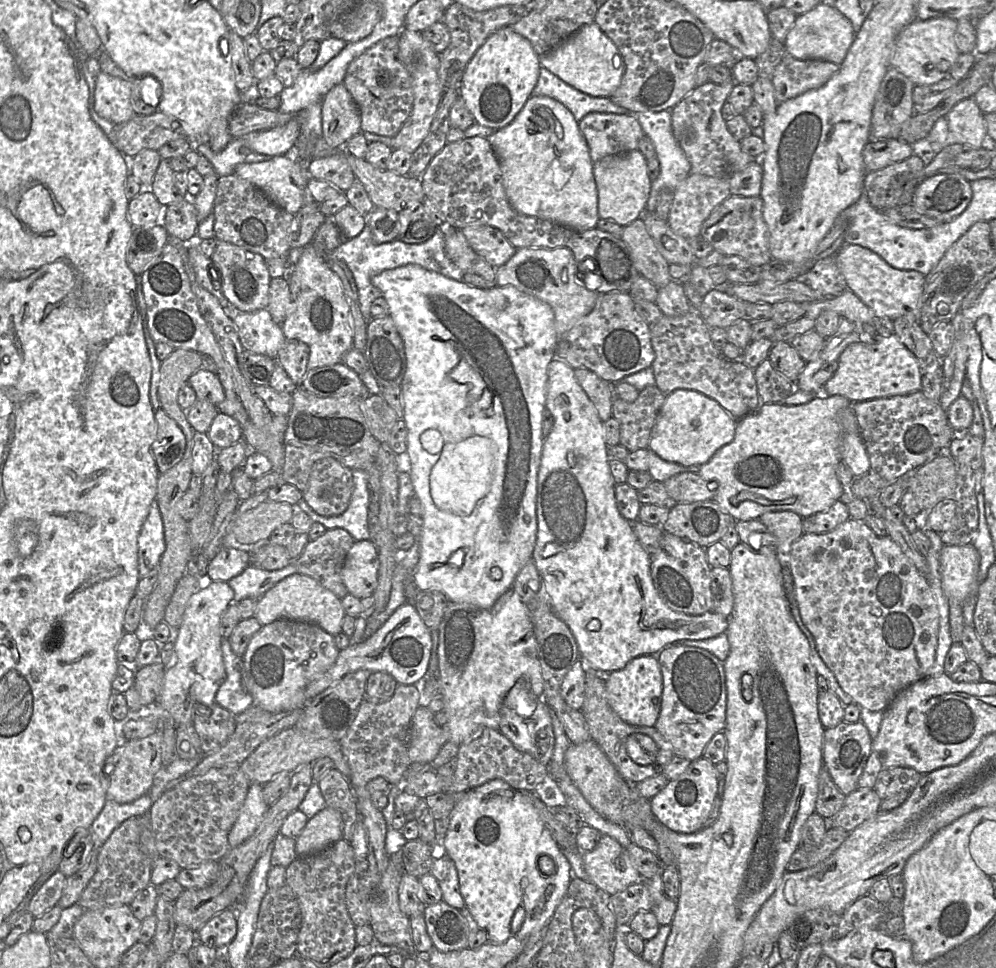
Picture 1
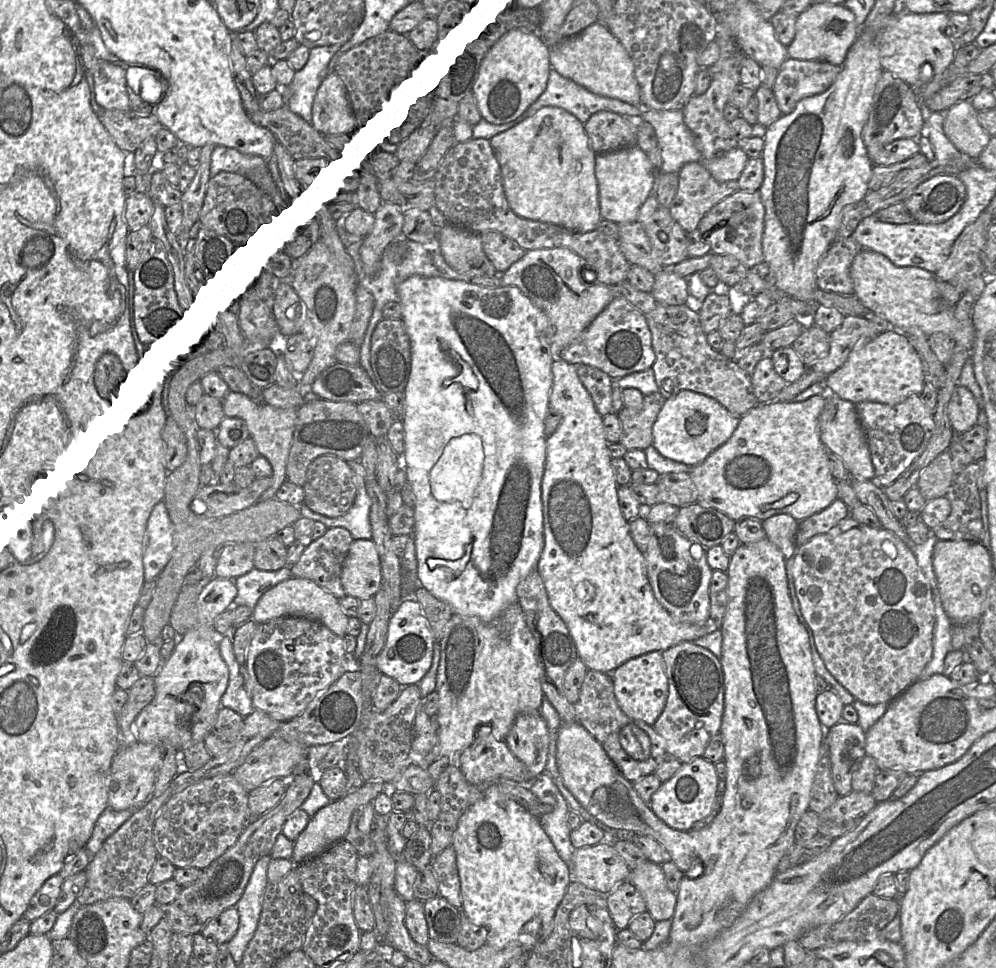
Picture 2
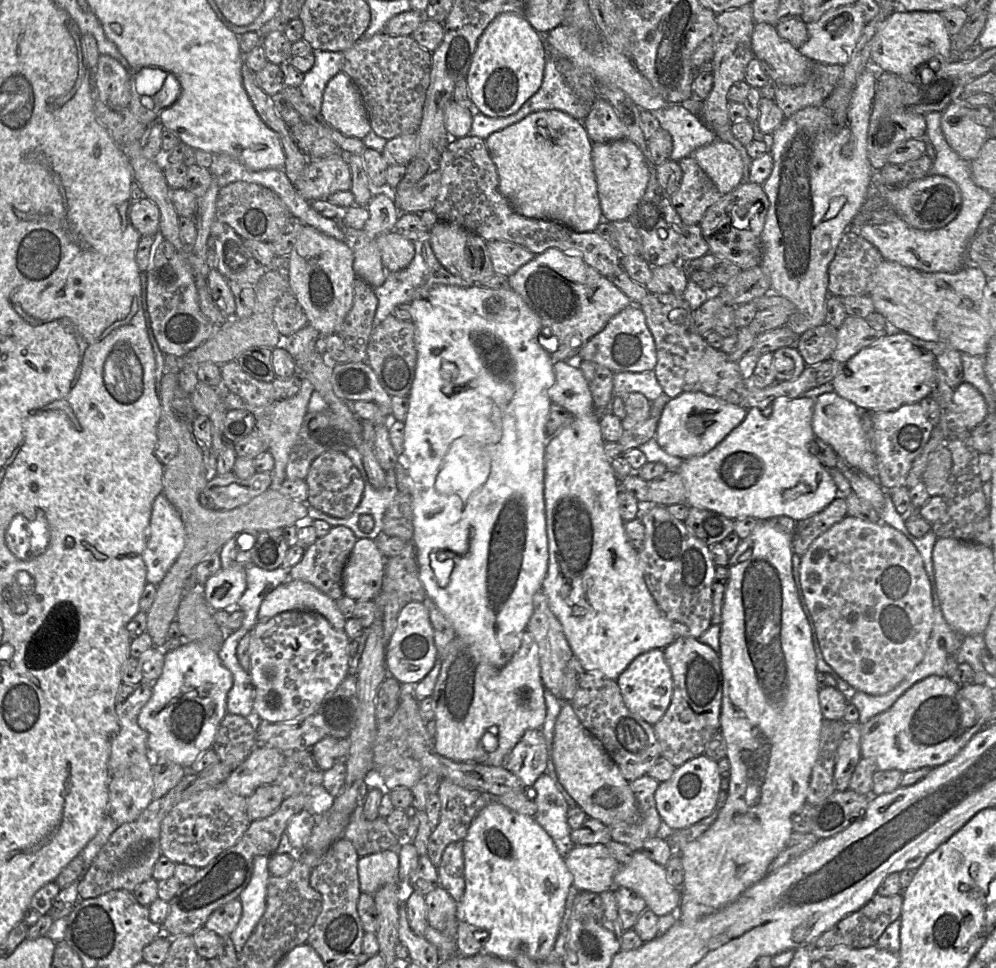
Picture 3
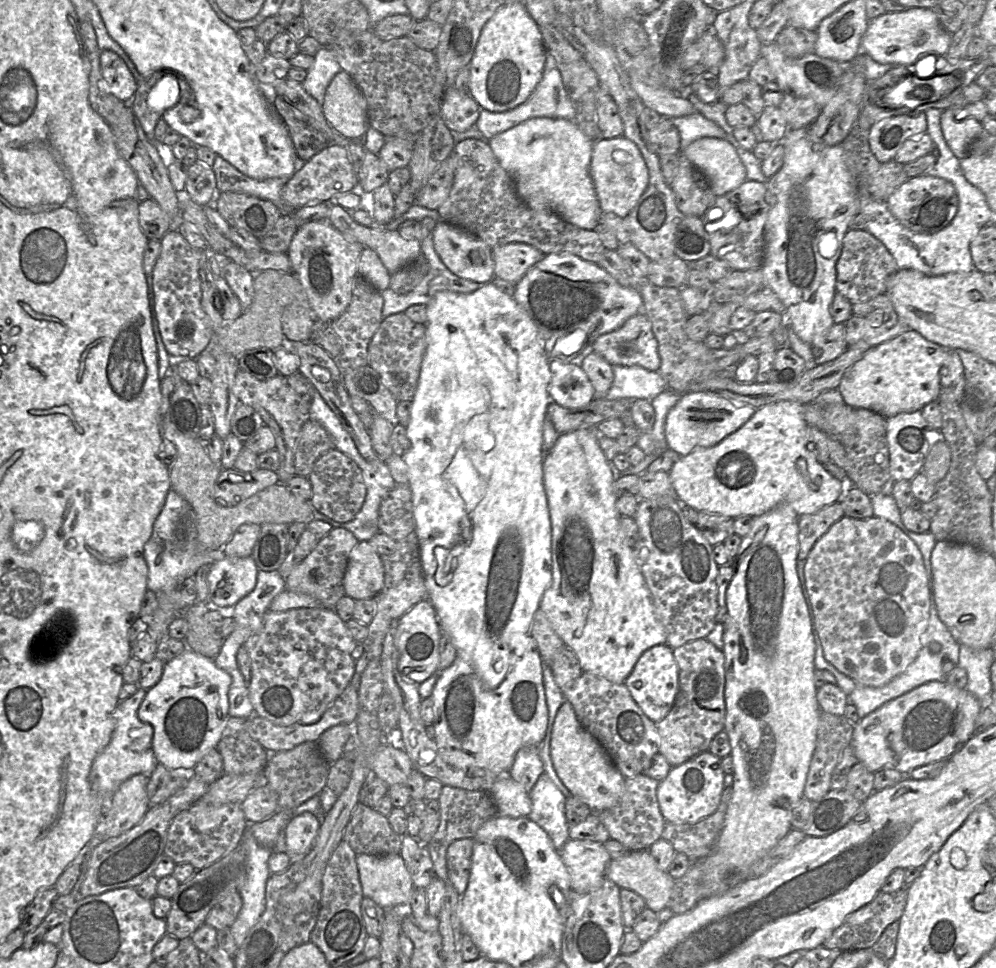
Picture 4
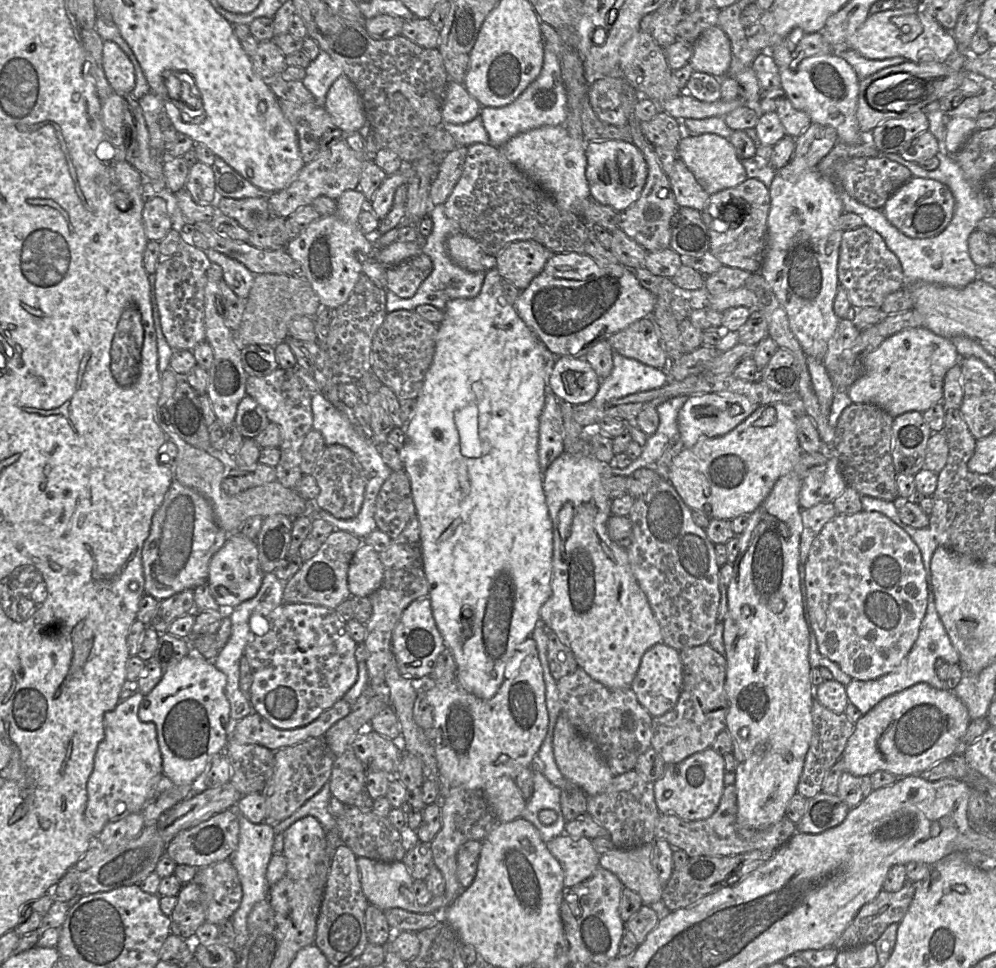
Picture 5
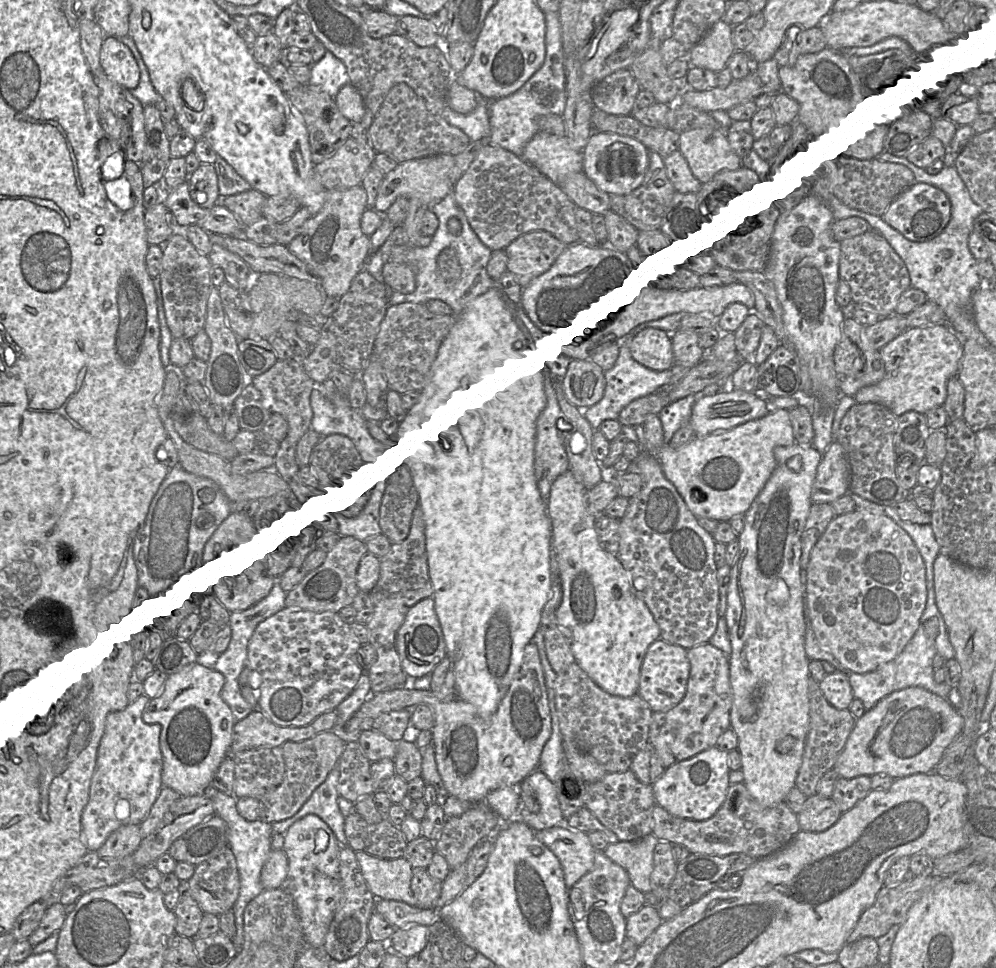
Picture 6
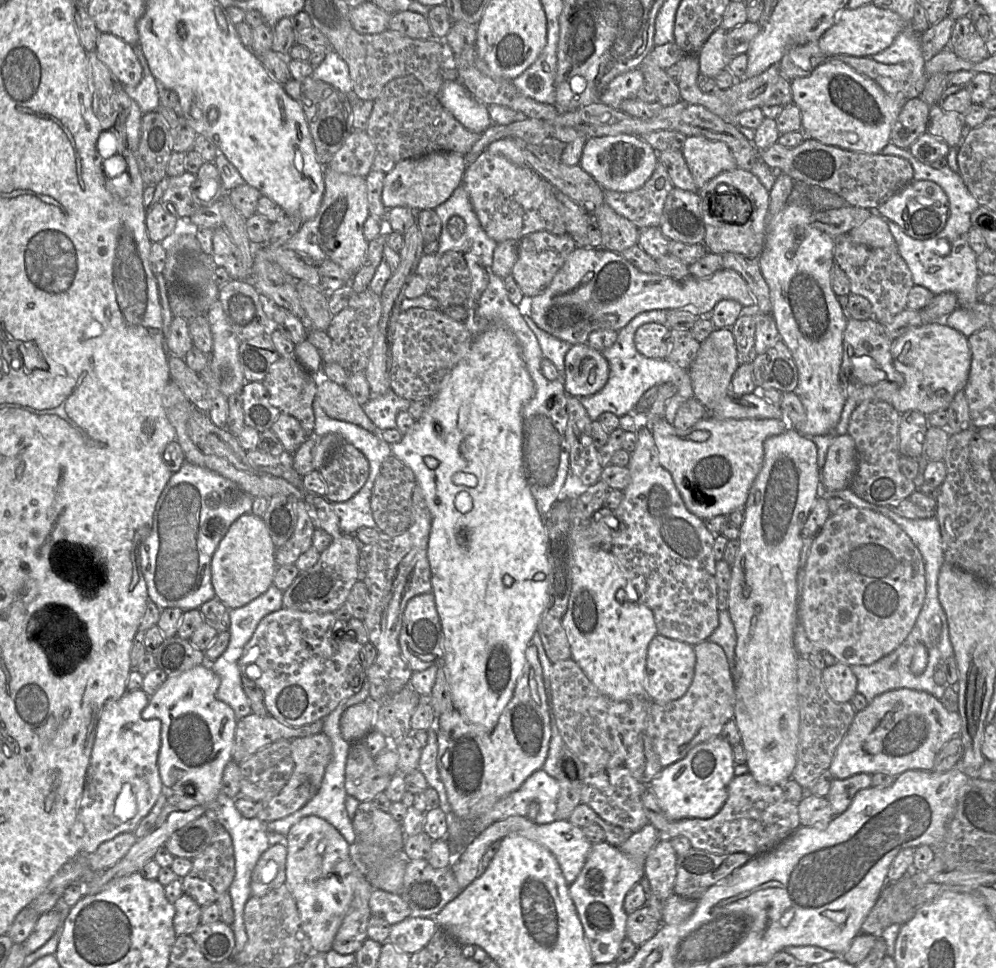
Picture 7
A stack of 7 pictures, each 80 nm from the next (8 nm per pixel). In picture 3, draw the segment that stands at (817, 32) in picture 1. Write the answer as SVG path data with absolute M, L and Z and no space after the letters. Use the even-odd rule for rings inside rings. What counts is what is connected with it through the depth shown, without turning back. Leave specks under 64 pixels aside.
M854 4L828 10L817 21L807 24L808 39L798 50L812 61L844 66L849 62L865 25L862 11Z

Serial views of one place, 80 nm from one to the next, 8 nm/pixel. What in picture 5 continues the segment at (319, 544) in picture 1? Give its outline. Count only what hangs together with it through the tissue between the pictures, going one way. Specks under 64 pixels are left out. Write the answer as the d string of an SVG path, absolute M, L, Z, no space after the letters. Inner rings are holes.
M334 530L320 545L316 554L304 562L299 571L284 585L283 603L307 604L335 609L351 598L348 589L348 569L353 555L361 546L362 539L348 532Z

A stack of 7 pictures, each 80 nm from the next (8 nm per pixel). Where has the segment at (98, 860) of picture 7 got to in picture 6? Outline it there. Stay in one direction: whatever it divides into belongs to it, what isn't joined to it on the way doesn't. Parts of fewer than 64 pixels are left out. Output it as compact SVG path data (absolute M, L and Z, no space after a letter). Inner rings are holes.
M139 825L121 826L109 835L96 852L102 858L123 858L132 855L141 840Z

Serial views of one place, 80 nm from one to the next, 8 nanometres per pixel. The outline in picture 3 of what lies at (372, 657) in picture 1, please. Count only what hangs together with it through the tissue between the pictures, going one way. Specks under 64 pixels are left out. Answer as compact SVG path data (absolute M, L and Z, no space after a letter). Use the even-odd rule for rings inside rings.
M410 602L402 607L396 628L386 644L387 674L402 685L416 685L432 670L436 660L437 650L428 610L422 602Z

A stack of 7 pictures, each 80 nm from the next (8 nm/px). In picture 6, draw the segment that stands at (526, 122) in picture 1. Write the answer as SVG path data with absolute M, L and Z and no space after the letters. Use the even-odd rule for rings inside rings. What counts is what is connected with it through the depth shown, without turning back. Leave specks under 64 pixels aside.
M539 131L526 144L522 159L559 185L569 174L583 171L583 152L576 151L566 136Z

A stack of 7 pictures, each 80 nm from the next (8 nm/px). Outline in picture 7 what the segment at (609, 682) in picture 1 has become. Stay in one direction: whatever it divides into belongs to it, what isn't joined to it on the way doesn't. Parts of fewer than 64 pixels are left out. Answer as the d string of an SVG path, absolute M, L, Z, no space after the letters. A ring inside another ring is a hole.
M658 633L648 646L644 679L645 696L656 704L666 704L681 698L691 685L695 663L696 656L692 645Z

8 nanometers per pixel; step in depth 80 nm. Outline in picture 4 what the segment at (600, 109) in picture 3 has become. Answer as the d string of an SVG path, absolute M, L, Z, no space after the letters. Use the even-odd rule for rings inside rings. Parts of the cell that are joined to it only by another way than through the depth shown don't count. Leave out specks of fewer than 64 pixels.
M601 86L596 94L596 113L603 139L624 136L624 126L617 105L607 90Z

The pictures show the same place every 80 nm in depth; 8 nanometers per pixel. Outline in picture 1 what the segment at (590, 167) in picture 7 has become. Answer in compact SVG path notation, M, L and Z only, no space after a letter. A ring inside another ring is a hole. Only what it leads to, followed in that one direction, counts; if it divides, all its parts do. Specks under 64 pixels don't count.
M639 149L608 155L596 161L593 175L597 187L599 218L612 220L624 227L642 216L652 181L648 176L647 160Z

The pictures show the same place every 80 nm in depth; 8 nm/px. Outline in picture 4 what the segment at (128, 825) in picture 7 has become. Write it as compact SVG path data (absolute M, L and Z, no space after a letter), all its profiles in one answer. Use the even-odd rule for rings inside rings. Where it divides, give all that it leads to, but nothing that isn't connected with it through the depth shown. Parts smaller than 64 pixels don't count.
M139 687L130 698L119 702L113 713L115 729L111 740L92 764L89 781L93 791L102 800L111 800L119 786L136 774L149 777L158 764L152 748L154 729L150 724L144 723L138 718L138 709L146 692L147 690Z

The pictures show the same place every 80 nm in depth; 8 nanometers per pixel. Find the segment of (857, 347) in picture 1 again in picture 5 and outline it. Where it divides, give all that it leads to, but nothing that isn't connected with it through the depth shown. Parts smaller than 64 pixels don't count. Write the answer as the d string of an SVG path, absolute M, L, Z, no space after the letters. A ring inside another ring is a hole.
M924 326L904 329L886 338L863 360L862 375L847 389L852 403L872 403L883 408L893 418L910 411L924 413L943 400L944 377L959 362L959 354L951 339L935 334Z

